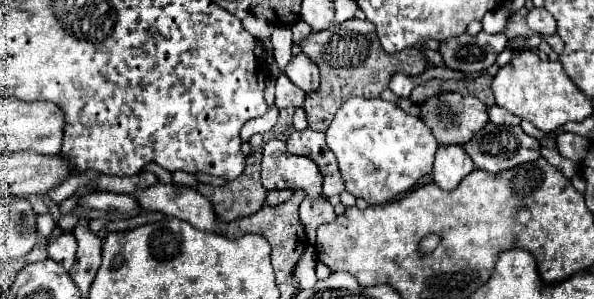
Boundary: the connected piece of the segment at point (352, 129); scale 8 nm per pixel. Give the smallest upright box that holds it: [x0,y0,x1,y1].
[326,97,438,205]

